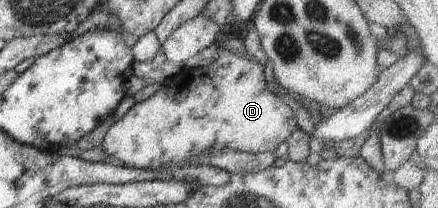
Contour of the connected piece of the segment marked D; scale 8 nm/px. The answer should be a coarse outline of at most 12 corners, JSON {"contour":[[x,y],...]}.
{"contour":[[246,47],[182,68],[108,129],[144,170],[298,129]]}

